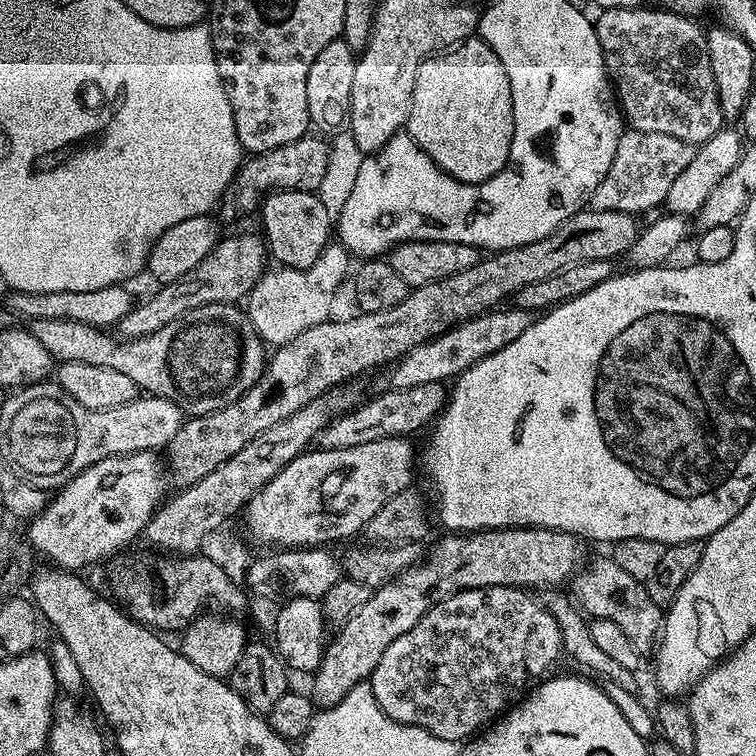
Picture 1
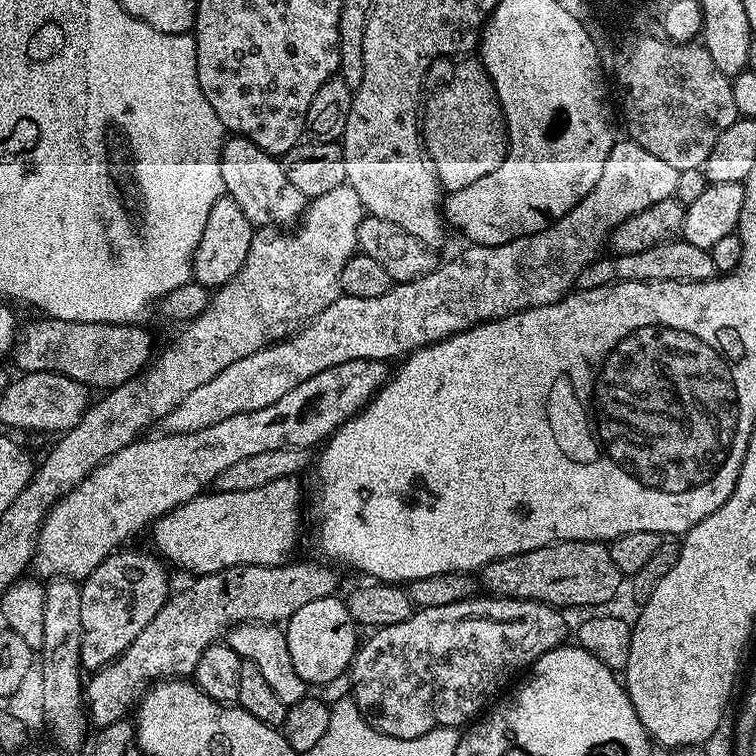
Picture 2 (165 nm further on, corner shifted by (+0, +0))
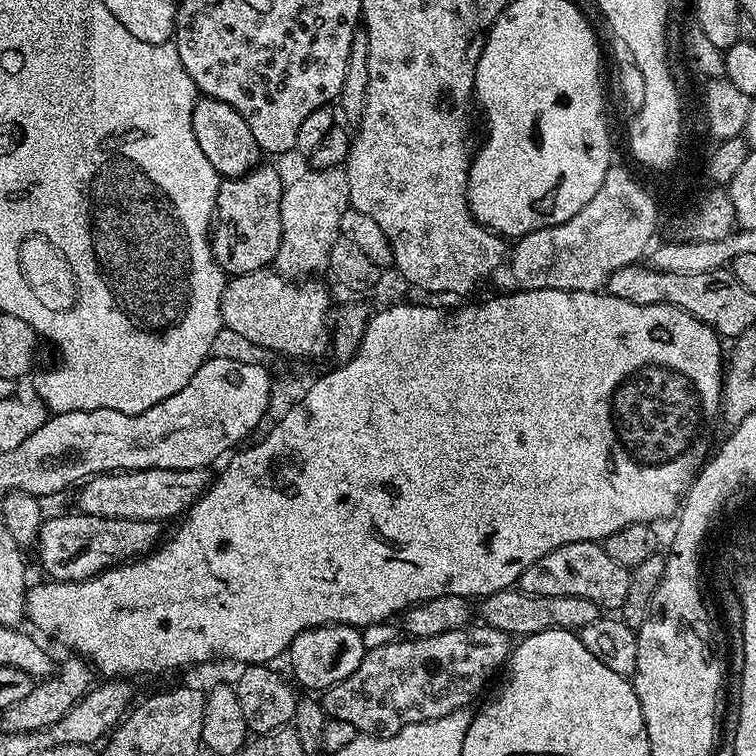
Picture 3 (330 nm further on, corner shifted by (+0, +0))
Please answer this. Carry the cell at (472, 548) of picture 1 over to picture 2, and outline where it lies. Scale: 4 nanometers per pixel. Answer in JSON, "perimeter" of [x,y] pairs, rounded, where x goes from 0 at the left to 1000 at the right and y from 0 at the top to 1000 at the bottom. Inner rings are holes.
{"perimeter":[[[738,714],[733,720],[721,720],[720,724],[701,728],[696,733],[680,733],[675,738],[648,743],[632,758],[634,776],[642,784],[667,788],[671,794],[710,794],[742,807],[799,799],[803,794],[813,791],[820,771],[823,763],[817,749],[812,749],[812,738],[807,738],[804,720],[786,714]]]}

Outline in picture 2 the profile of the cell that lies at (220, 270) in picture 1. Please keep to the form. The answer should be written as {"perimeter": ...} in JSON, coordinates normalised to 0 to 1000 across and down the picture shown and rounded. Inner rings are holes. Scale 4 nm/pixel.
{"perimeter":[[[52,421],[44,429],[37,429],[25,435],[21,455],[13,467],[13,476],[26,485],[28,493],[66,491],[89,500],[102,503],[103,507],[126,516],[147,516],[161,511],[168,503],[179,503],[192,491],[201,471],[201,444],[193,435],[179,429],[110,429],[97,423],[71,423]]]}

